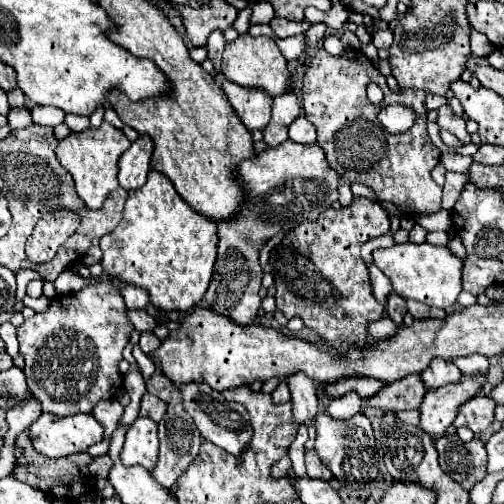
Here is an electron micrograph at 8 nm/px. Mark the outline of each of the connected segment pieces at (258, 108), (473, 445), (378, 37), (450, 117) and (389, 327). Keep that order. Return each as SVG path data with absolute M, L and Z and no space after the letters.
M232 81L222 83L222 91L228 97L228 103L234 107L240 121L252 131L252 129L264 129L264 125L270 121L270 105L272 97L268 97L260 89L248 89L240 87Z
M442 437L436 441L442 471L464 489L472 489L486 475L486 449L480 439L462 443L458 437Z
M378 29L372 33L372 43L376 45L376 49L390 49L392 45L392 31L388 29Z
M442 105L438 109L438 125L440 125L440 129L456 135L462 143L470 143L470 133L466 131L466 121L462 117L454 115L454 111L448 105Z
M382 317L380 321L372 321L372 325L368 327L368 335L372 339L382 339L382 337L390 337L398 331L398 325L392 323L388 317Z

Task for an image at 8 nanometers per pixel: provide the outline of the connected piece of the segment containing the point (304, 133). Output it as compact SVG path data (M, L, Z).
M298 117L298 119L290 125L288 135L290 135L292 141L302 143L302 145L312 145L312 143L316 143L316 131L314 131L314 127L310 125L310 121L306 121L306 117Z

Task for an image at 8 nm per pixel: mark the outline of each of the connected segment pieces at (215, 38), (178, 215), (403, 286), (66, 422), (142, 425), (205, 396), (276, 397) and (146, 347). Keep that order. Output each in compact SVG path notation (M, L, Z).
M214 31L210 37L208 37L208 59L214 63L214 69L216 73L220 73L220 65L222 65L222 51L224 51L224 35L220 31Z
M150 169L146 185L128 193L124 219L118 223L118 227L112 233L100 239L100 249L104 253L100 263L106 267L106 271L112 277L122 277L130 285L146 289L150 293L152 307L164 311L190 311L208 291L216 261L216 247L218 247L216 223L208 221L208 217L196 213L196 209L184 203L166 175Z
M396 243L388 249L372 251L374 263L392 281L394 291L404 299L414 299L430 307L452 307L458 293L462 291L462 259L448 247L430 243Z
M42 413L30 425L32 445L46 457L66 457L72 453L84 453L90 445L102 441L102 425L88 413L70 417L56 417Z
M138 417L126 431L126 441L120 453L124 465L142 465L152 469L158 459L158 435L156 423L146 417Z
M188 383L188 385L178 385L180 393L182 393L182 401L184 401L184 411L192 417L194 425L200 429L202 437L212 441L214 445L218 445L220 449L238 455L242 453L252 437L252 427L250 427L250 417L248 411L240 405L240 403L228 403L226 409L226 399L222 397L220 391L210 389L210 385L204 383Z
M280 381L280 385L272 391L272 401L274 401L276 405L290 401L290 393L288 393L288 383L286 383L286 381Z
M142 333L142 337L140 337L140 349L148 357L152 357L152 349L156 349L156 345L160 345L160 339L154 333Z

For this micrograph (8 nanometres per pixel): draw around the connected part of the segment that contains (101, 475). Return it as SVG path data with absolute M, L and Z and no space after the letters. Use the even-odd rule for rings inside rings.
M100 455L100 457L94 457L94 459L92 459L92 463L90 463L90 473L92 473L96 479L106 479L110 467L112 467L112 459L110 459L108 455Z

